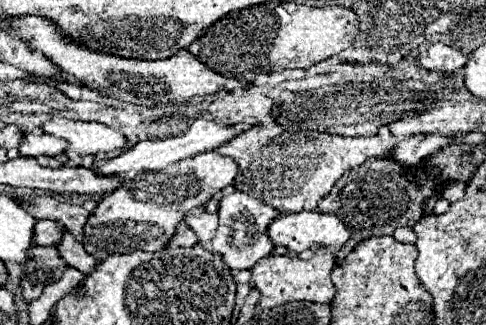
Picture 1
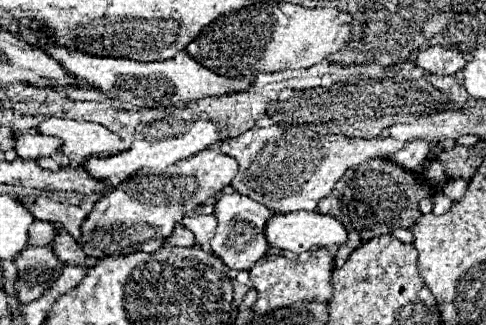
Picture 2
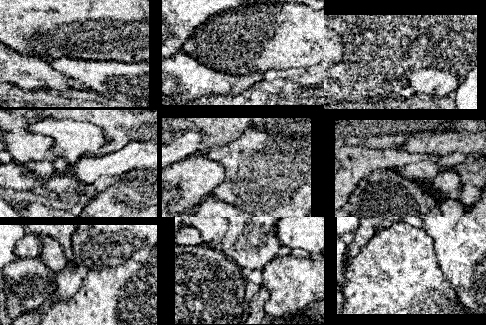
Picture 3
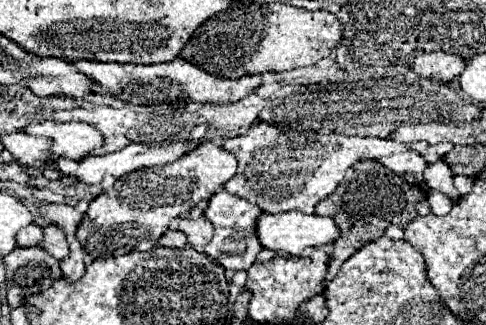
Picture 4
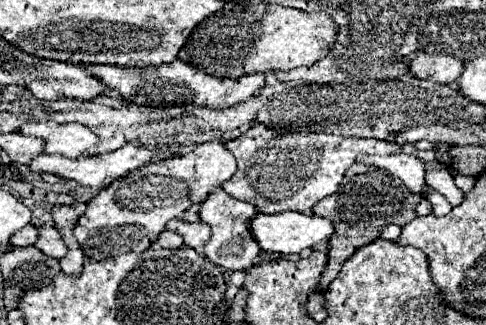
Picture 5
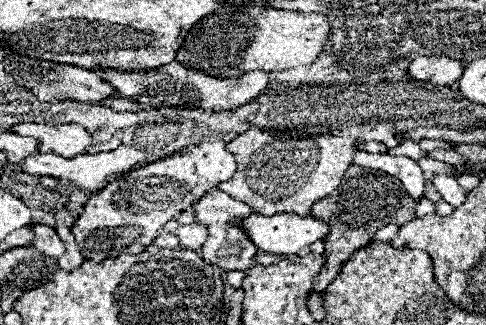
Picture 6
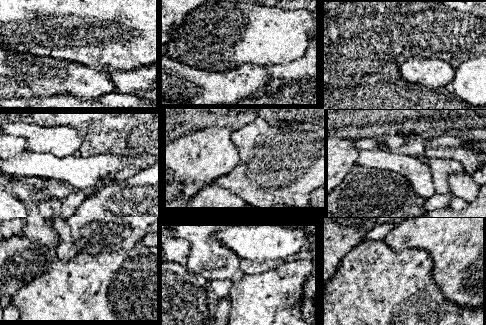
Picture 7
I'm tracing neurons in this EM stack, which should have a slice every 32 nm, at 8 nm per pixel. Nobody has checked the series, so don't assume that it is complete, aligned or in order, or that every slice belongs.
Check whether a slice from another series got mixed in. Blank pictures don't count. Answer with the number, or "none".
none

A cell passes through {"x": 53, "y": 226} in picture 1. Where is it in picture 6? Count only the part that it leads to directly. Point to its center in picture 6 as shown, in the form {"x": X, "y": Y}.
{"x": 22, "y": 238}

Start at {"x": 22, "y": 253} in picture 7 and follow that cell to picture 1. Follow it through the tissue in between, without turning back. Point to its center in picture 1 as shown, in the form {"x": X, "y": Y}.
{"x": 44, "y": 266}

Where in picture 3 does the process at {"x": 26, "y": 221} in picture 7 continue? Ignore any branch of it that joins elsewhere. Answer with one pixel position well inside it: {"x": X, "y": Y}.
{"x": 53, "y": 256}

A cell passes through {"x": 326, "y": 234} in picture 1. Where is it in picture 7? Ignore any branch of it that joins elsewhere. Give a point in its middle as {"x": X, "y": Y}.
{"x": 254, "y": 243}

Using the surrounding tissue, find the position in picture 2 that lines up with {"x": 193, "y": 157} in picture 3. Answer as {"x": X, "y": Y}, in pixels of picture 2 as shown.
{"x": 205, "y": 149}

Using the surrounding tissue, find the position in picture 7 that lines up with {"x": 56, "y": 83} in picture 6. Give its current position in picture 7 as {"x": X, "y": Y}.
{"x": 51, "y": 76}

